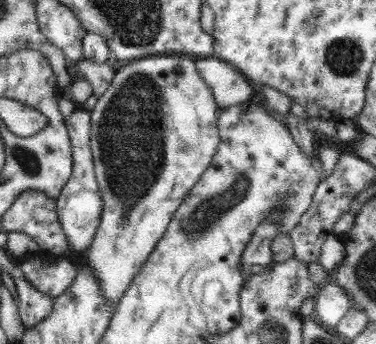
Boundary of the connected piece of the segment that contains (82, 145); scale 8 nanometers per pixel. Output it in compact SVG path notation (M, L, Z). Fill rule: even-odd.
M75 110L64 119L71 140L72 174L55 200L58 219L65 231L69 248L75 252L85 252L93 242L100 225L103 212L103 200L94 174L94 161L90 148L90 112Z

